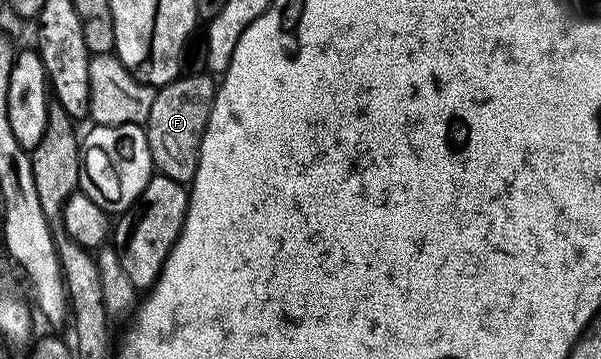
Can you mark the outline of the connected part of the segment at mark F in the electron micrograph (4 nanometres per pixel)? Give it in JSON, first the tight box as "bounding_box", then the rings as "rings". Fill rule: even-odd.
{"bounding_box":[144,73,218,184],"rings":[[[185,73],[154,94],[151,113],[144,124],[145,136],[149,142],[154,168],[176,183],[192,184],[201,156],[201,139],[209,124],[209,114],[217,89],[218,84],[212,74]]]}

